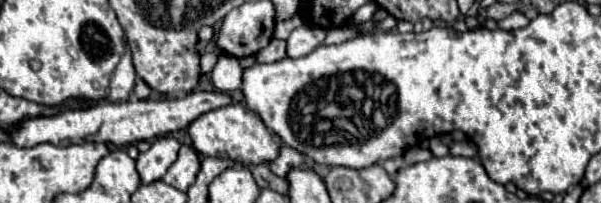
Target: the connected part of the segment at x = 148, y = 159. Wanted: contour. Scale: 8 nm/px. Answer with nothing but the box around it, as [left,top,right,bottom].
[136,137,180,183]

